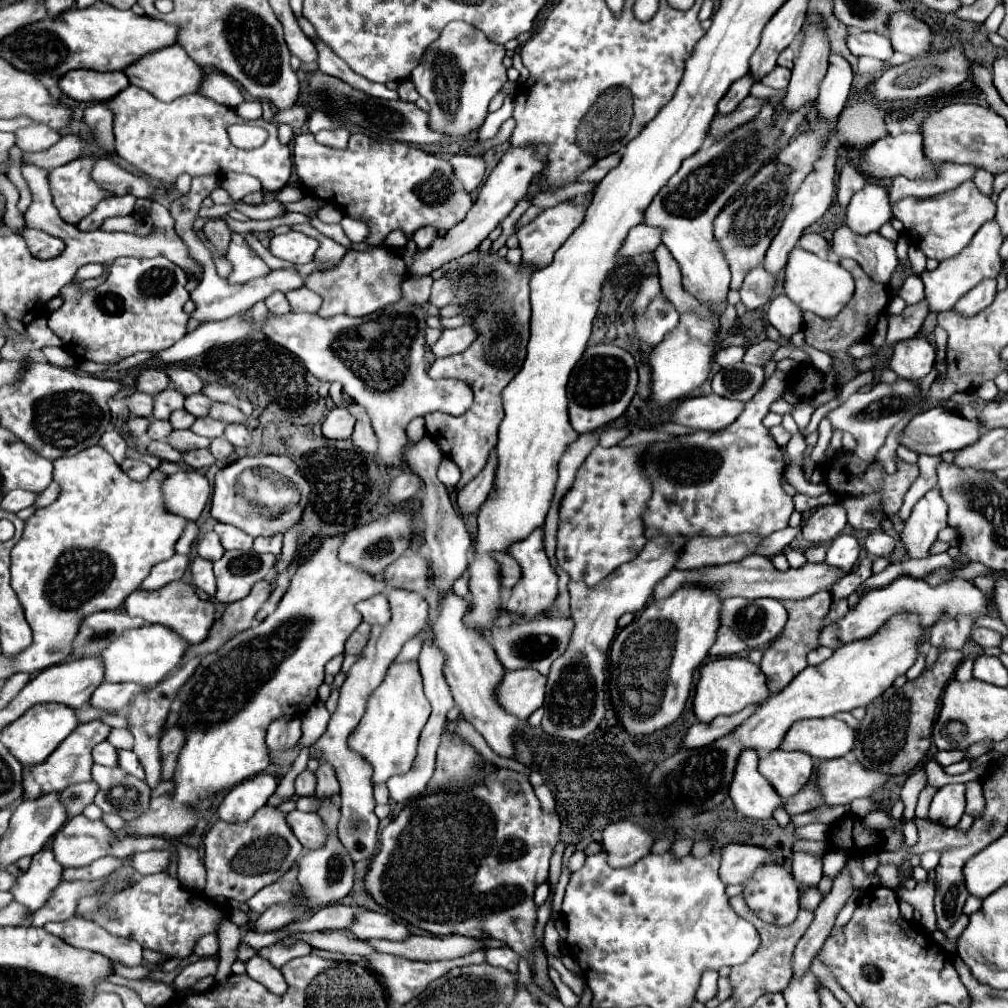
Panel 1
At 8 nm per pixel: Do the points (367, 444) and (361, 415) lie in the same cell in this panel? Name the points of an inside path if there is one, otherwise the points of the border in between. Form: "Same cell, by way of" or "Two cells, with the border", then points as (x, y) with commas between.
Same cell, by way of (366, 430)

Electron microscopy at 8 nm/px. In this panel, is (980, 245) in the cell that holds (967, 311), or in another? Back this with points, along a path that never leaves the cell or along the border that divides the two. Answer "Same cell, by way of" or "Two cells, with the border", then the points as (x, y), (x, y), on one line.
Two cells, with the border (952, 310), (952, 307), (968, 291), (973, 290), (981, 282), (985, 282), (986, 279), (997, 280)

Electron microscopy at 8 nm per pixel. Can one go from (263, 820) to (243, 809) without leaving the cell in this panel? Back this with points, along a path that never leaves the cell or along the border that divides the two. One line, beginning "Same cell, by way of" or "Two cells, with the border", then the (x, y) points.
Two cells, with the border (216, 819), (225, 821), (226, 823), (245, 823), (247, 822), (247, 820), (250, 820), (262, 807), (265, 807), (267, 804), (269, 804)

